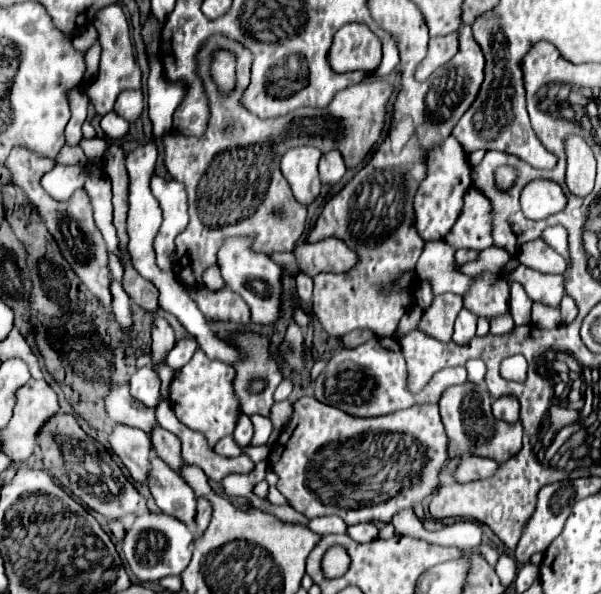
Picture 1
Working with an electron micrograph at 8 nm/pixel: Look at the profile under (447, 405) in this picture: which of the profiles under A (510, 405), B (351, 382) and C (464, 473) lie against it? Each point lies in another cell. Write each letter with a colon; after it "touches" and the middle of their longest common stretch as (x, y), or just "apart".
A: touches (499, 418)
B: touches (450, 387)
C: touches (481, 456)

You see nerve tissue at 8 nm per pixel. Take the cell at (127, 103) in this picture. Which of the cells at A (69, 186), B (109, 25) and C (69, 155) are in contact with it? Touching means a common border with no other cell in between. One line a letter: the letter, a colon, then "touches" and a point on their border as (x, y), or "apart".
A: apart
B: touches (120, 93)
C: apart

